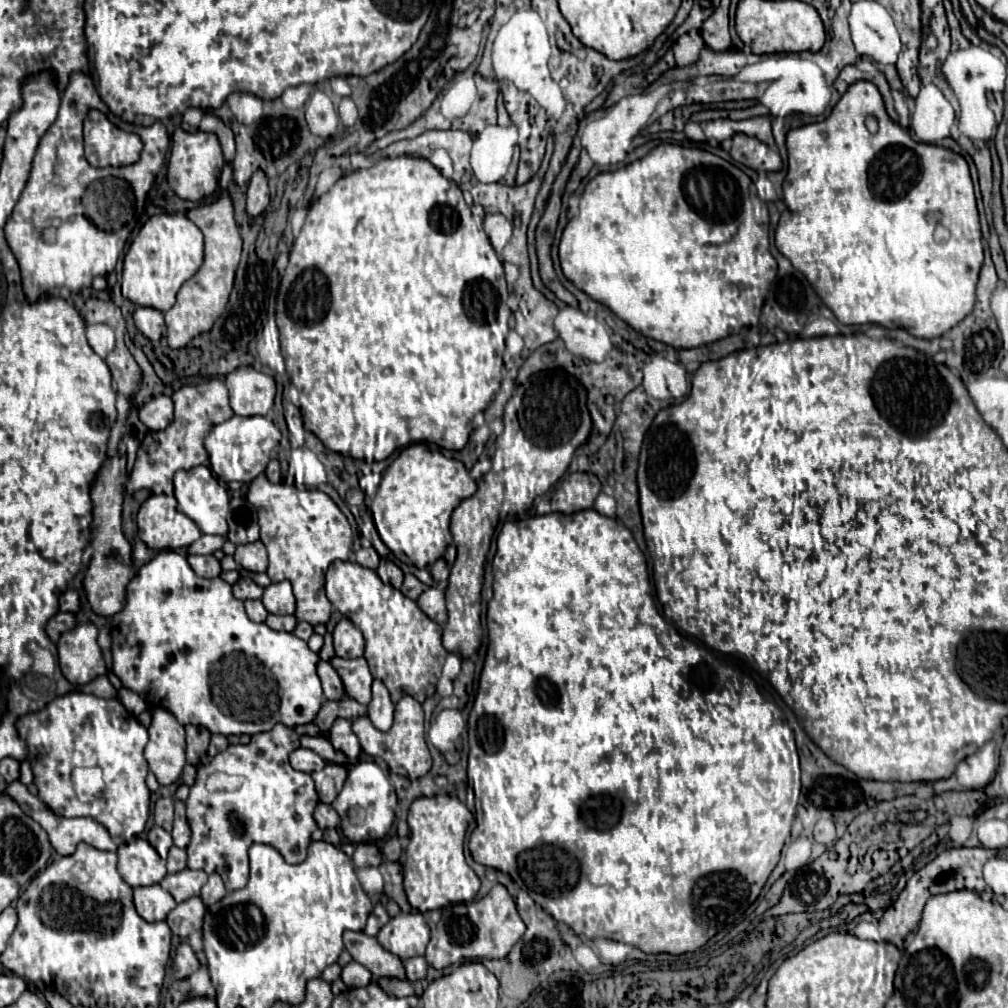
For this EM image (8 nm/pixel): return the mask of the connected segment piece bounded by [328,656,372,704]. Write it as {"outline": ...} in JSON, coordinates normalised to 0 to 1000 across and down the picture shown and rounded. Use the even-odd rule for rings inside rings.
{"outline":[[[327,653],[325,655],[331,665],[337,669],[341,683],[347,692],[355,694],[357,698],[365,698],[369,692],[367,681],[369,681],[369,669],[365,665],[365,659],[361,653],[351,653],[351,655],[341,655],[341,653]]]}

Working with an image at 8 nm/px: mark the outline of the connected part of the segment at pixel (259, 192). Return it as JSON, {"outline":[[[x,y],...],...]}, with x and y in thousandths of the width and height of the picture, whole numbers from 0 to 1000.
{"outline":[[[254,169],[248,177],[246,190],[244,190],[244,210],[248,214],[256,214],[264,208],[268,200],[268,188],[266,188],[266,179],[260,169]]]}

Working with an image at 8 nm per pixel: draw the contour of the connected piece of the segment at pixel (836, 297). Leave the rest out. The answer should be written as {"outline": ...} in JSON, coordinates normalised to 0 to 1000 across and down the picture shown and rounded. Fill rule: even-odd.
{"outline":[[[847,81],[839,93],[833,97],[833,101],[827,105],[825,113],[817,121],[794,125],[790,129],[784,129],[780,133],[780,147],[782,147],[782,173],[778,177],[778,202],[780,208],[774,214],[768,238],[774,252],[778,252],[786,264],[800,274],[800,278],[806,282],[810,292],[815,296],[815,300],[827,310],[827,313],[835,321],[873,321],[877,325],[897,325],[909,335],[931,335],[942,325],[946,325],[950,319],[954,319],[966,306],[968,300],[968,282],[972,274],[972,266],[976,260],[976,246],[974,246],[974,230],[970,220],[970,208],[968,208],[968,196],[966,196],[966,185],[960,169],[960,161],[956,155],[935,147],[927,143],[909,141],[903,137],[901,129],[893,127],[889,121],[883,119],[875,93],[869,89],[865,81]],[[865,115],[871,121],[871,131],[863,131],[859,127],[859,117]],[[935,224],[940,228],[940,236],[933,238],[929,236],[929,226]]]}

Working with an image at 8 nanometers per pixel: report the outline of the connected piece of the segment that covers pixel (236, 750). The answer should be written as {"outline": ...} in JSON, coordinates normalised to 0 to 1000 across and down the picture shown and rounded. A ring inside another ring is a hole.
{"outline":[[[272,720],[266,726],[252,728],[246,738],[228,738],[208,758],[196,760],[194,776],[185,794],[185,810],[190,823],[185,841],[187,861],[200,861],[204,867],[218,865],[224,883],[230,885],[246,877],[246,841],[252,835],[272,839],[286,857],[296,857],[304,851],[308,829],[315,821],[310,810],[315,788],[310,770],[292,764],[286,756],[288,746],[298,740],[296,734],[298,730],[292,722]],[[212,766],[228,770],[234,780],[206,784],[204,774]]]}

